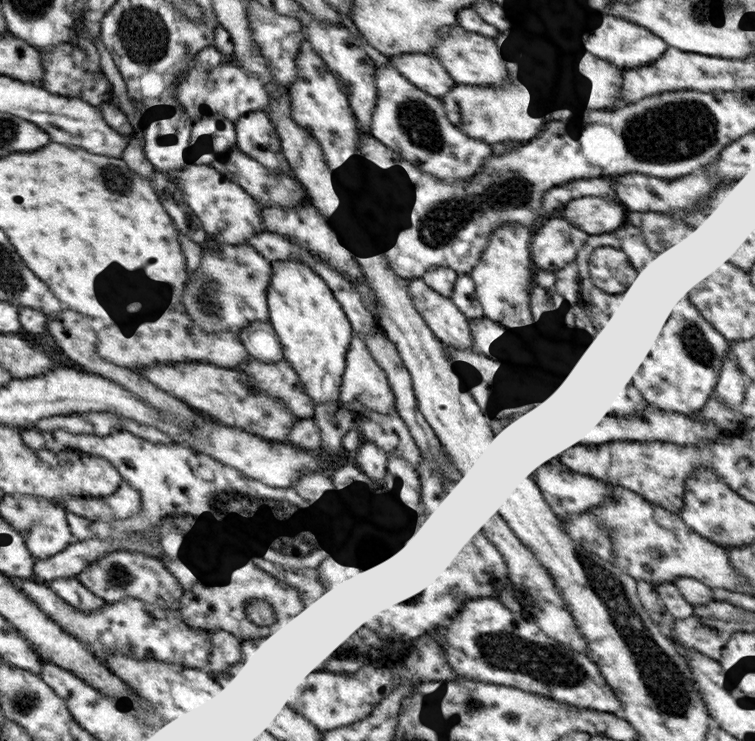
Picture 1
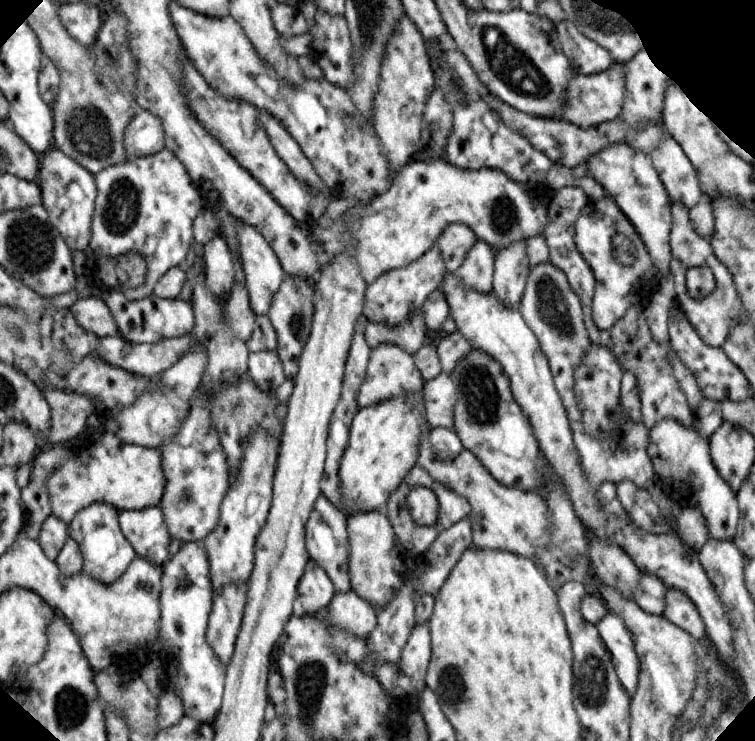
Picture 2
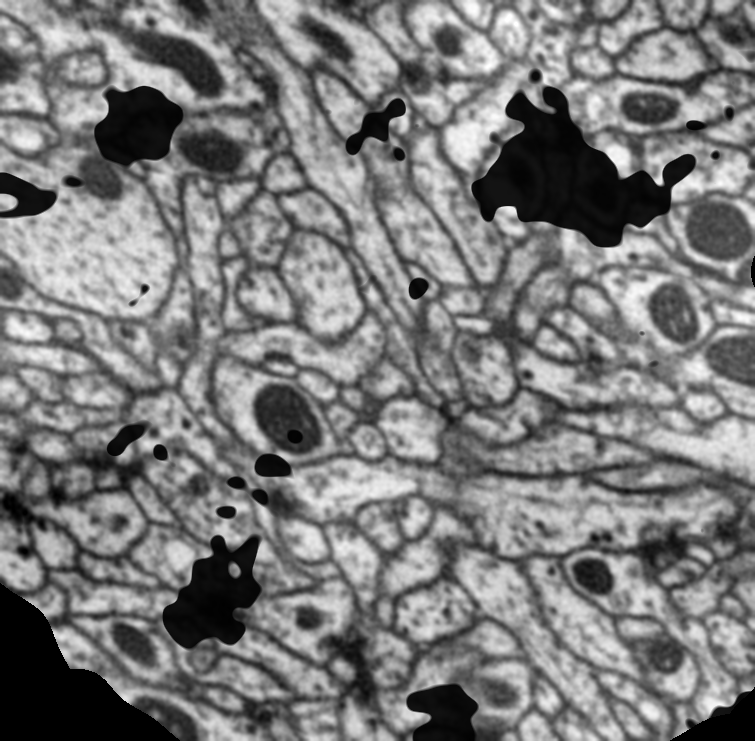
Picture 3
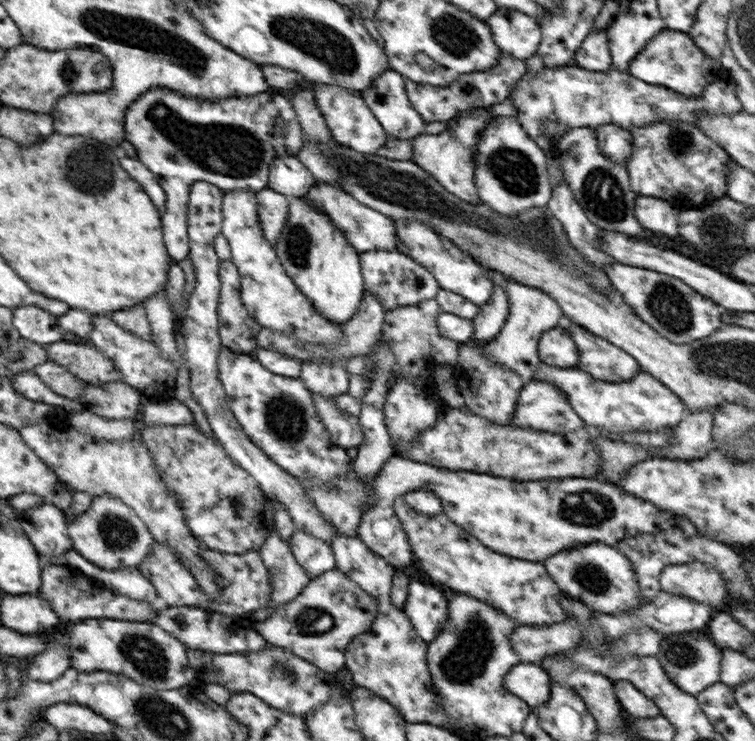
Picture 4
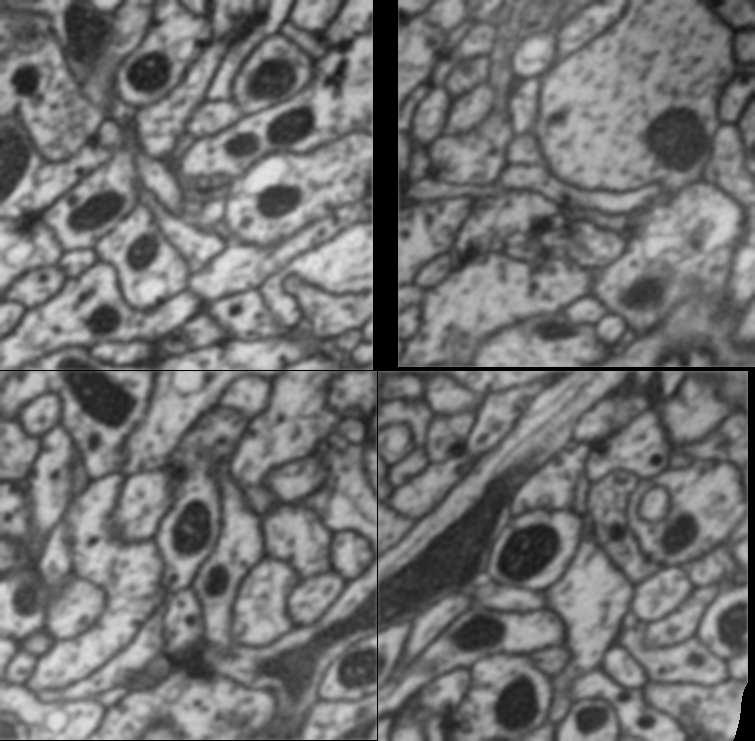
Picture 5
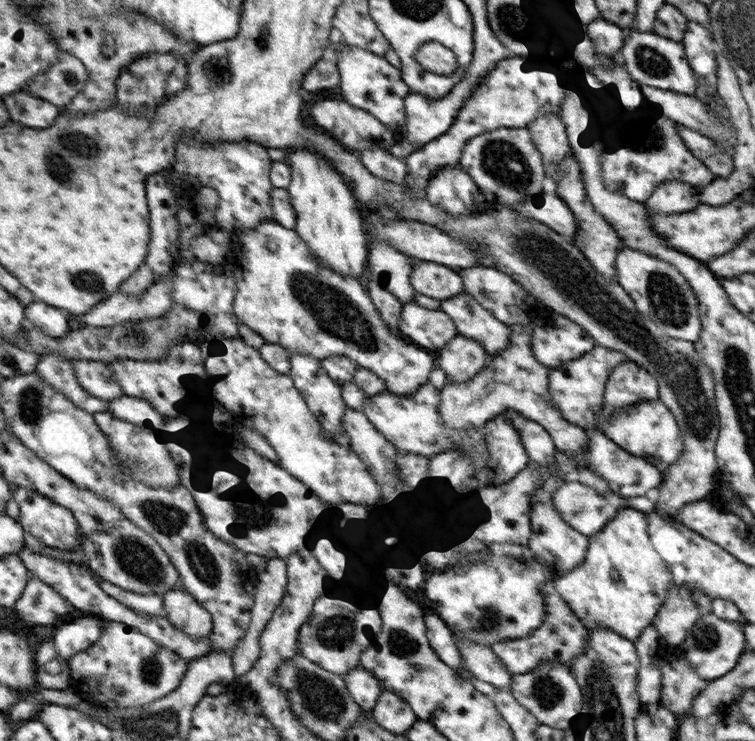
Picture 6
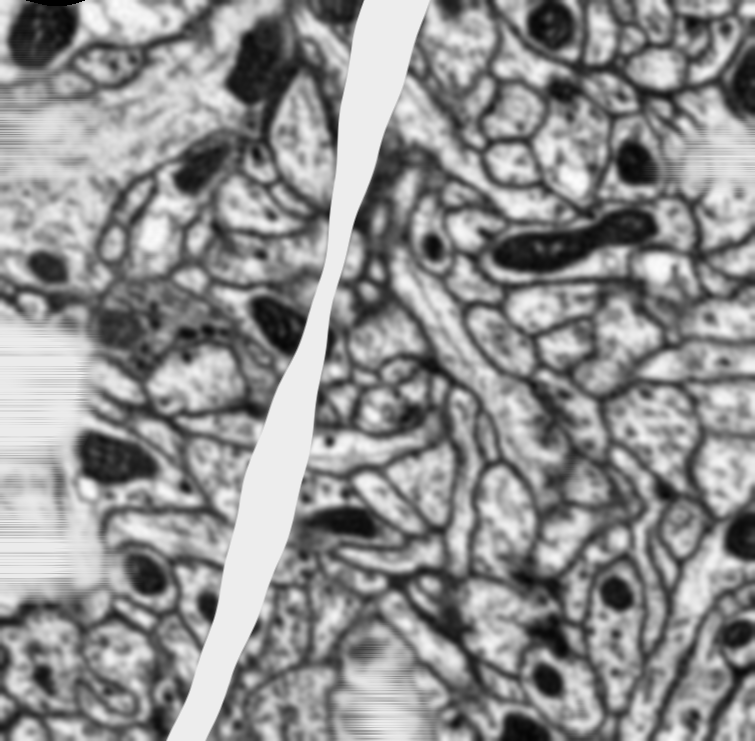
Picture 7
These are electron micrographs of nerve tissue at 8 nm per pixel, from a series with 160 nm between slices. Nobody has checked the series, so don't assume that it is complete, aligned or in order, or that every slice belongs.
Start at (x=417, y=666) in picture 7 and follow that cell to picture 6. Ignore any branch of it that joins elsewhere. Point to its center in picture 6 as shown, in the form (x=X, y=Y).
(x=390, y=711)

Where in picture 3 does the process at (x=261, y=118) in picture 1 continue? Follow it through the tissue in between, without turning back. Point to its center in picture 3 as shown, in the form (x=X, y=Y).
(x=281, y=176)

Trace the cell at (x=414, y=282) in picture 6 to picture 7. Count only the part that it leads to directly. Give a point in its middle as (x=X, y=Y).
(x=465, y=281)

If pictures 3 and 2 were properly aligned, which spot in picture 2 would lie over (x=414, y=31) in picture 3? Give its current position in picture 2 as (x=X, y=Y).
(x=123, y=599)

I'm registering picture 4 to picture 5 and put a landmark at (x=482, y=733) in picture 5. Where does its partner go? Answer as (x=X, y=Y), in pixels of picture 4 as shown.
(x=697, y=166)

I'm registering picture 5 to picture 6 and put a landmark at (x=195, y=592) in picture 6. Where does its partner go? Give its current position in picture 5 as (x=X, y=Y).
(x=208, y=134)

